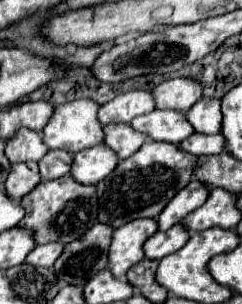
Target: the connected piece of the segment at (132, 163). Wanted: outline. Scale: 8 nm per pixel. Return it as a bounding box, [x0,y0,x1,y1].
[97,140,197,228]

